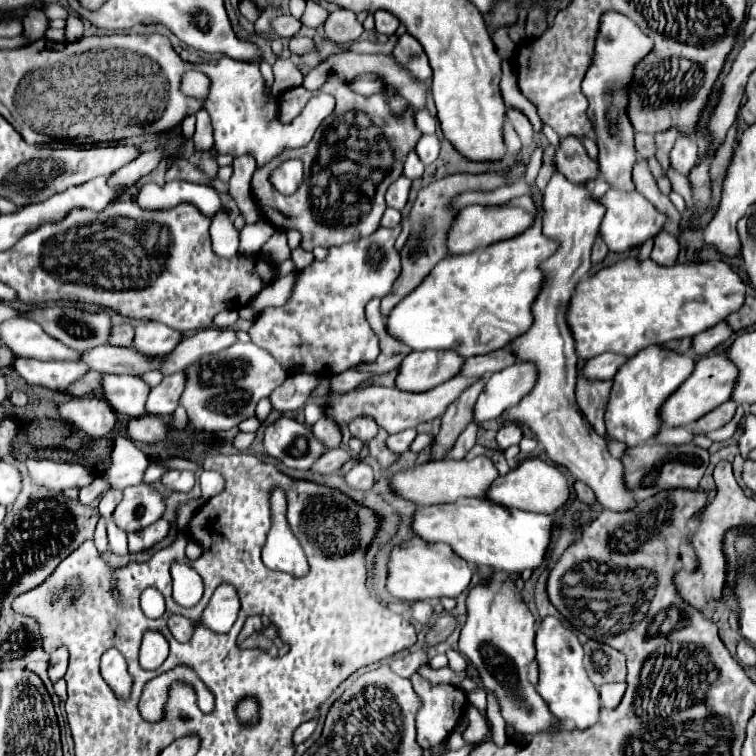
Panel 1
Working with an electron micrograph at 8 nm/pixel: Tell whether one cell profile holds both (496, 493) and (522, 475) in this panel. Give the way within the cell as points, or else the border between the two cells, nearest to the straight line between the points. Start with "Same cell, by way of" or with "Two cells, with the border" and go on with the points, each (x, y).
Same cell, by way of (512, 491)

